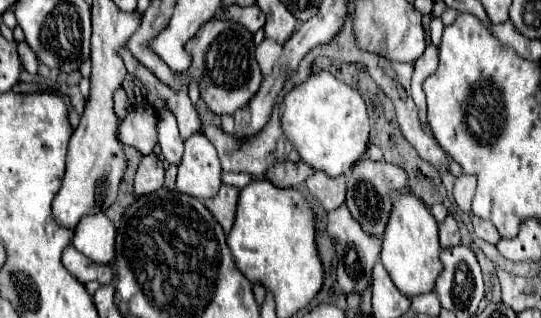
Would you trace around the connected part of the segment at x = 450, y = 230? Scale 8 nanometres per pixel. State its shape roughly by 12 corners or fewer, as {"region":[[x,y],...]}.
{"region":[[451,214],[439,224],[443,248],[461,242]]}

